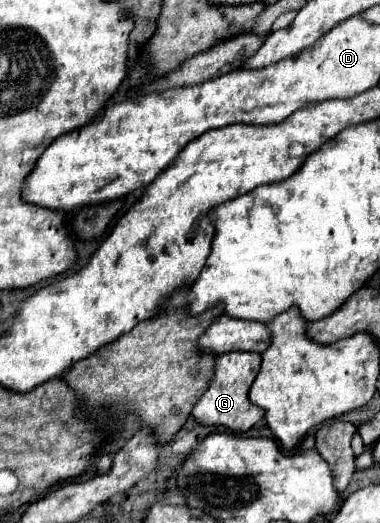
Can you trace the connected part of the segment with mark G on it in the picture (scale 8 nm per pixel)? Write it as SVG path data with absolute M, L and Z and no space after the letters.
M235 351L235 353L217 355L215 377L211 379L209 389L199 397L197 405L193 405L191 417L201 425L227 427L233 433L251 429L261 419L261 409L257 409L257 405L253 405L247 397L249 387L259 373L259 367L261 367L261 355L257 355L257 353Z

